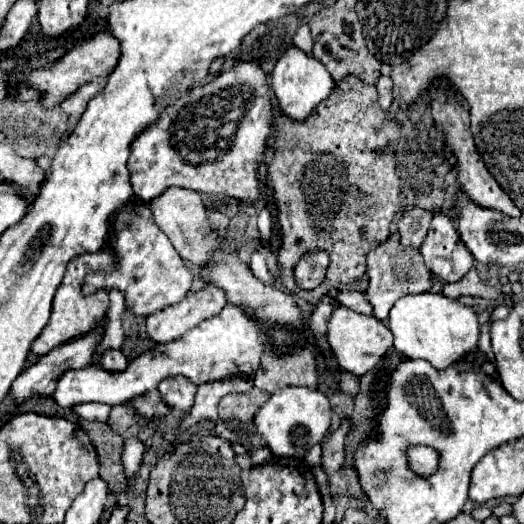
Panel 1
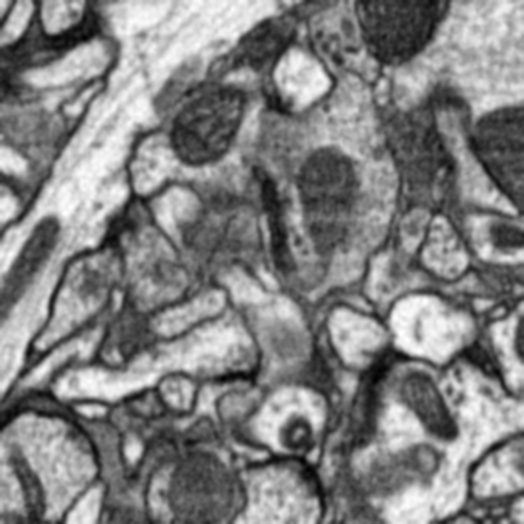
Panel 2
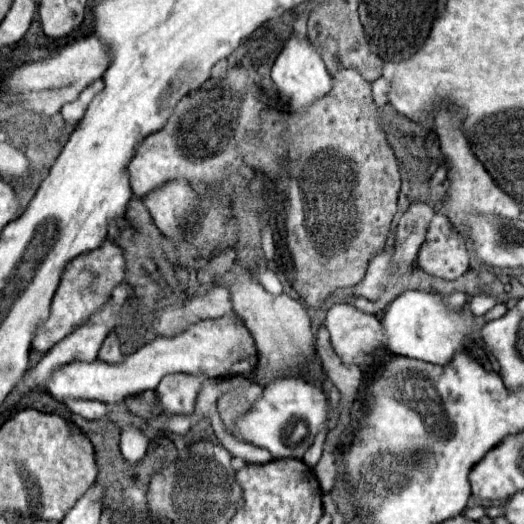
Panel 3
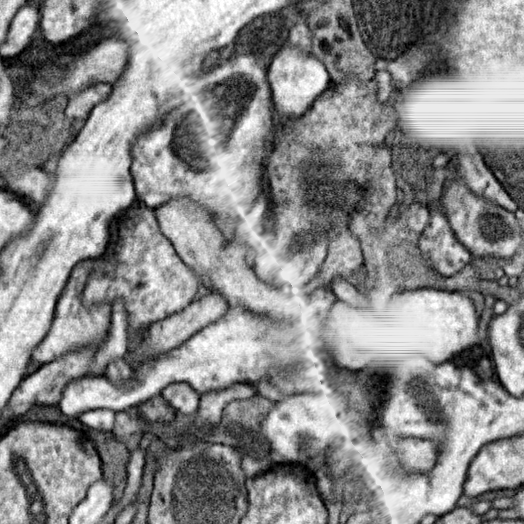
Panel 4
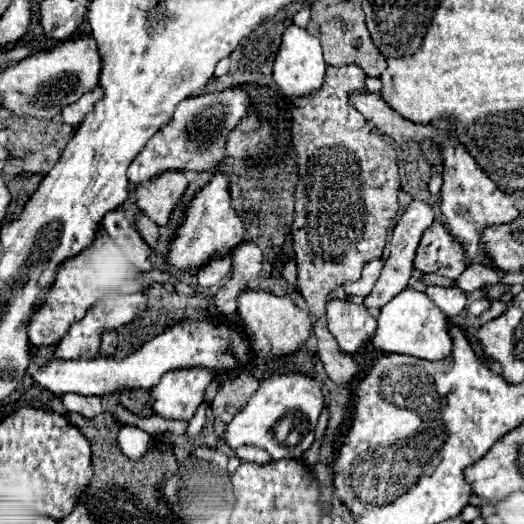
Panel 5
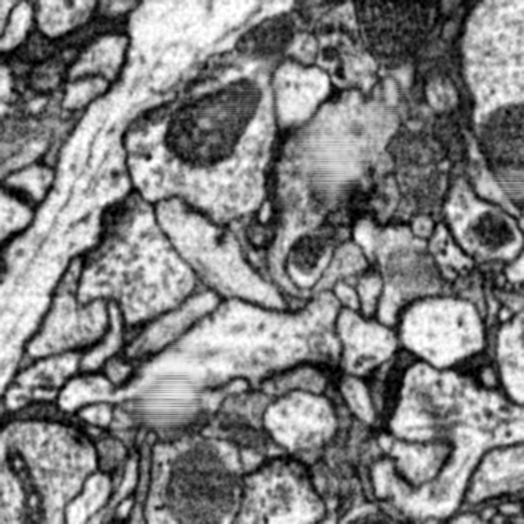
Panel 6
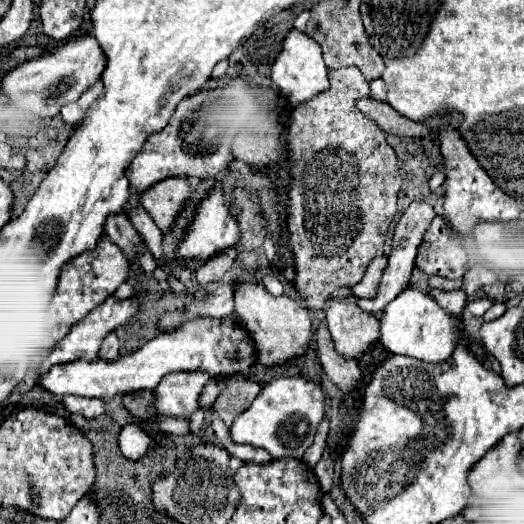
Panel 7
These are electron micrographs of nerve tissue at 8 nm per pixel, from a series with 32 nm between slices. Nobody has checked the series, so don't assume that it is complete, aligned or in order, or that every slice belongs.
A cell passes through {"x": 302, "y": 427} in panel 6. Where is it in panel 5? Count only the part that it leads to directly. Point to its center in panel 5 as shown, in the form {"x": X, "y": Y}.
{"x": 255, "y": 426}

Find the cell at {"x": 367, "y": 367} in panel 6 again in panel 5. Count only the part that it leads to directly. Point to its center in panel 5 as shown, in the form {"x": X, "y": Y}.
{"x": 354, "y": 327}

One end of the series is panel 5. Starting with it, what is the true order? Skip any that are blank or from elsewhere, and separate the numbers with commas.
5, 7, 3, 2, 1, 4, 6

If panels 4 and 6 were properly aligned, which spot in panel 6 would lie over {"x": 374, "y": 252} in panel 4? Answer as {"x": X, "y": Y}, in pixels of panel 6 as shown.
{"x": 377, "y": 258}

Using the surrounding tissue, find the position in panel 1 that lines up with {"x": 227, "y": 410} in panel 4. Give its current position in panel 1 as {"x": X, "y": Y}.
{"x": 224, "y": 404}

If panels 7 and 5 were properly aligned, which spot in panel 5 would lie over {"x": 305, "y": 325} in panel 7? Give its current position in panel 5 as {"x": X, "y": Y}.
{"x": 305, "y": 325}

